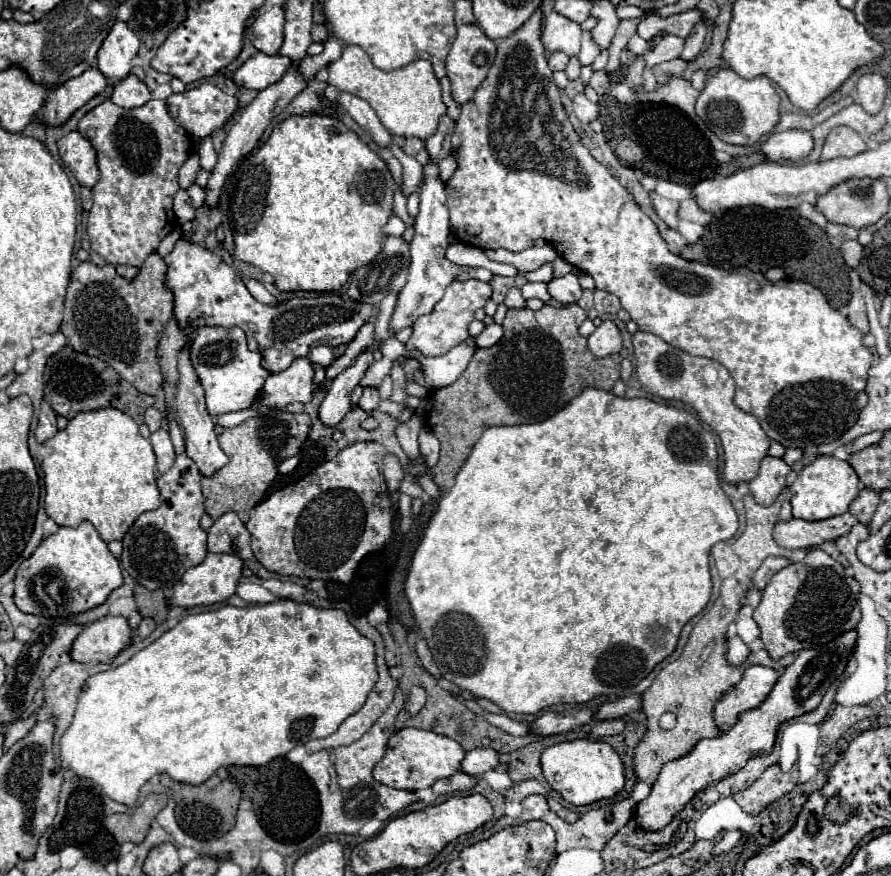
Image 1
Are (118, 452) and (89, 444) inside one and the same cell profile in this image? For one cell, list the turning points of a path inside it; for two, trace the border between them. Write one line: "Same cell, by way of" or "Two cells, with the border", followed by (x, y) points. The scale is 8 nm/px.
Same cell, by way of (118, 450), (105, 447)

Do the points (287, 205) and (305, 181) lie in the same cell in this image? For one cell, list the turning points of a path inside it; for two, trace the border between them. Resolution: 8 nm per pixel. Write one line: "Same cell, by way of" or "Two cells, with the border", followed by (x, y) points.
Same cell, by way of (296, 191)

